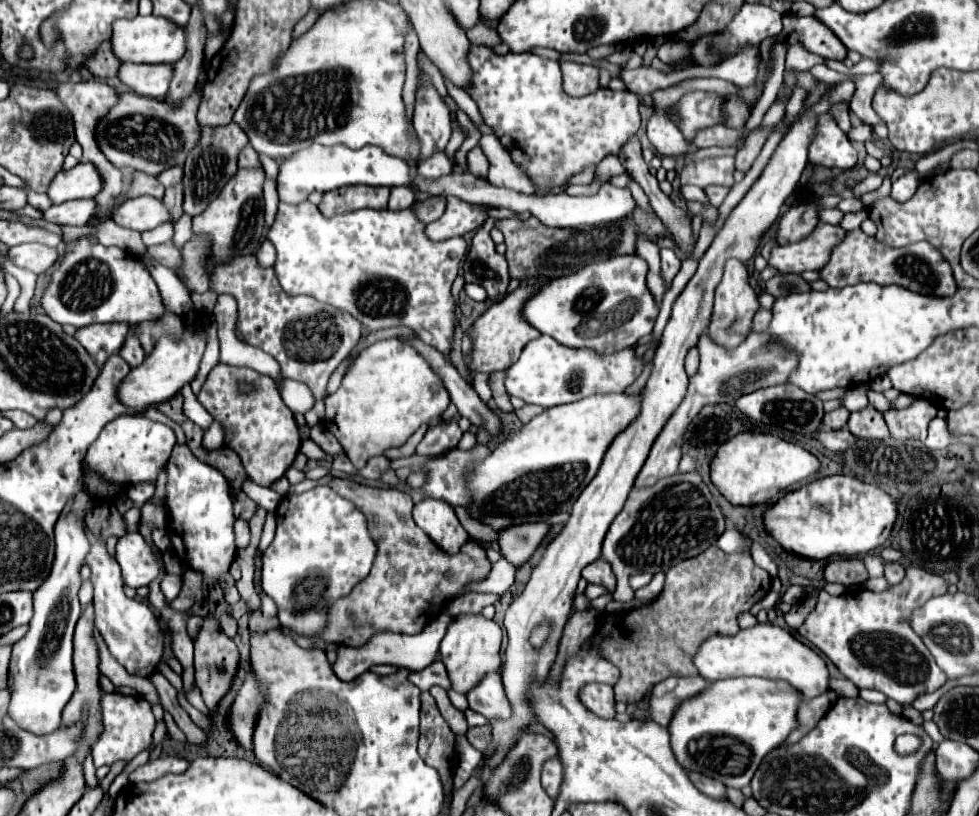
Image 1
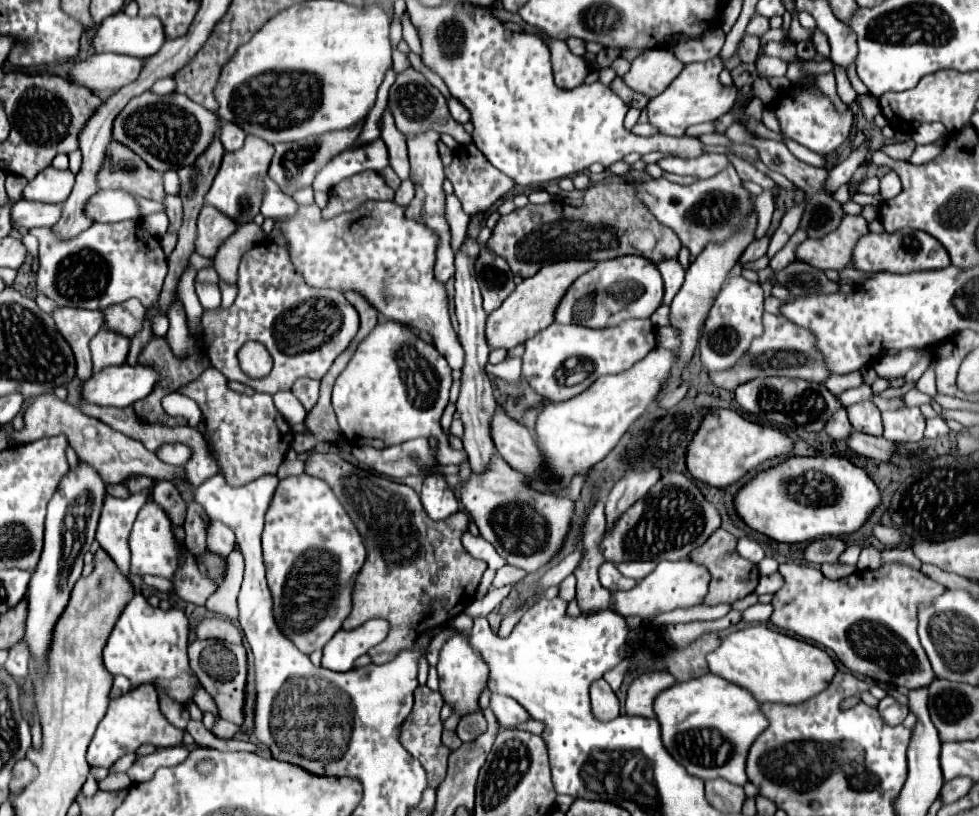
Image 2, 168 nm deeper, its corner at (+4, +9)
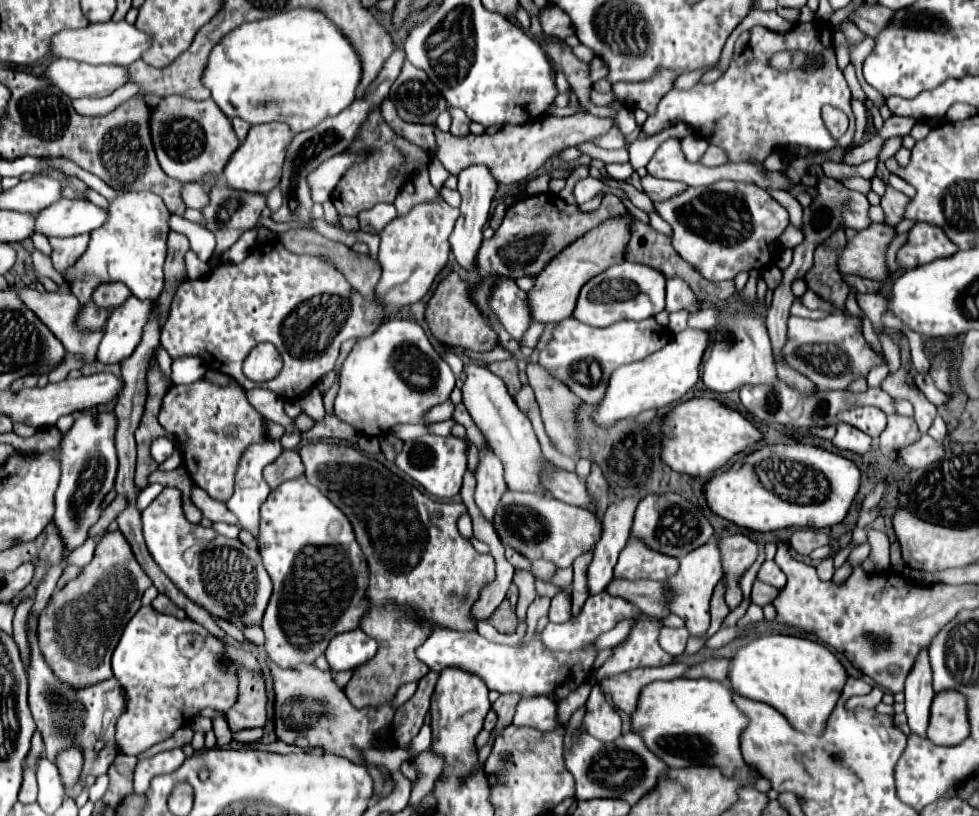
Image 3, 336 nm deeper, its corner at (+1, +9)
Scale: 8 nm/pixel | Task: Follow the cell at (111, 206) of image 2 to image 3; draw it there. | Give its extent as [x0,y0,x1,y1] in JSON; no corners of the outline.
[36,198,108,236]

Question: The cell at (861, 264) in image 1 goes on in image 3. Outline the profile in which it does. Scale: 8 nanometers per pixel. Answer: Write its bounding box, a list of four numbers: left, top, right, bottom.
[896,222,958,268]

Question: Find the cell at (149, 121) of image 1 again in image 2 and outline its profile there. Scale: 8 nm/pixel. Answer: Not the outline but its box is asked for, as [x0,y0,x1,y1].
[113,92,219,172]

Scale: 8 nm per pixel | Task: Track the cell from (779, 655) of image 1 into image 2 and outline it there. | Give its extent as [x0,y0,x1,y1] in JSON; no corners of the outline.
[707,624,837,706]

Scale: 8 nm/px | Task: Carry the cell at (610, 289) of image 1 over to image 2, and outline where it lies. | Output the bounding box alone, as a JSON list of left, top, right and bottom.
[555,256,663,328]

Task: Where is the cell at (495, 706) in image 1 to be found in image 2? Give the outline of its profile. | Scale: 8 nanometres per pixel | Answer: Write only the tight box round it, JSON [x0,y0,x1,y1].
[491,694,531,726]

